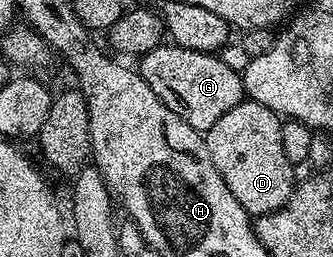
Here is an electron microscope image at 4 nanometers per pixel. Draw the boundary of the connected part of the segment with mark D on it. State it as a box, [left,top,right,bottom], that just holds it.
[204,98,295,218]

